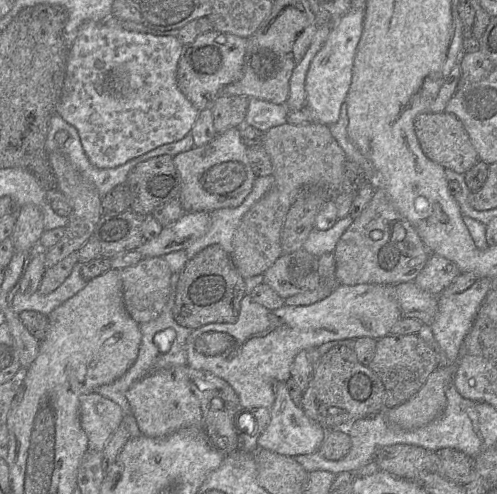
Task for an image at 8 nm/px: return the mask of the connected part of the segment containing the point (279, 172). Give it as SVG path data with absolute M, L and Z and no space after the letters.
M287 122L272 127L264 134L263 147L271 158L274 182L270 190L242 217L232 241L233 252L231 258L244 279L264 274L282 255L282 226L299 190L308 184L324 185L333 190L340 190L344 165L347 160L343 149L331 134L329 126L318 122L301 125L292 125Z

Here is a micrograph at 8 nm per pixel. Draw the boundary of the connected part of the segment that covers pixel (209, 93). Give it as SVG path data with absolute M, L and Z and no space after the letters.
M214 29L204 32L188 45L184 45L177 68L180 91L198 110L210 108L228 84L238 80L243 72L247 38Z

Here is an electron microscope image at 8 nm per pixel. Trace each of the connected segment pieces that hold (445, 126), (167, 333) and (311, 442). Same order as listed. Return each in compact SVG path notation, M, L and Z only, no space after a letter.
M447 112L421 113L415 118L414 127L423 153L445 169L465 174L480 161L463 123L455 115Z
M172 273L169 299L160 315L148 323L140 324L142 338L135 363L122 377L111 384L98 387L96 390L96 392L104 398L112 400L118 404L123 410L124 415L131 414L131 408L126 393L133 384L157 370L187 365L186 340L193 330L178 325L173 317L175 293L179 277L180 273Z
M281 383L276 388L275 399L270 409L269 423L259 436L257 445L259 449L289 457L312 454L319 450L327 432L322 426L311 421L305 415L302 407L293 403L285 383Z

